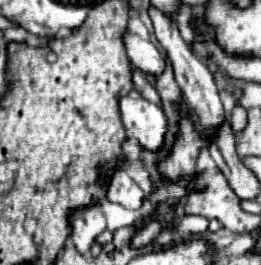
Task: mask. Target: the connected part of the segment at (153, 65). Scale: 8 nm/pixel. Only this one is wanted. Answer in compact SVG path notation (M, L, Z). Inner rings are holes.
M125 31L123 43L125 43L125 51L127 51L127 55L135 67L139 67L143 73L151 73L151 75L163 73L165 61L159 55L157 47L149 39L143 39L139 35Z

